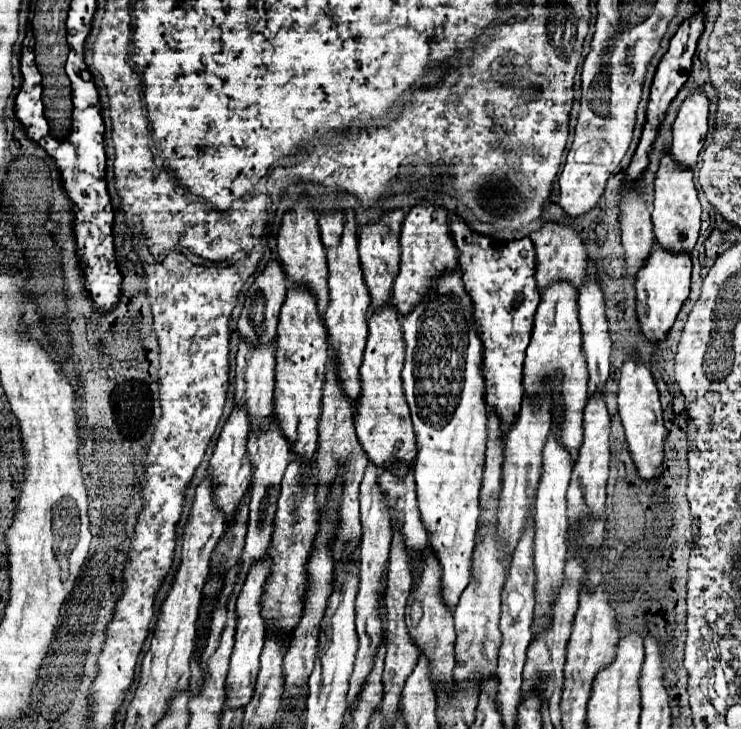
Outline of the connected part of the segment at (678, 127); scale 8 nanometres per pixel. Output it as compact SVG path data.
M693 91L685 97L679 107L677 119L673 123L673 157L685 165L693 167L697 155L703 147L703 141L709 131L709 99L703 91Z

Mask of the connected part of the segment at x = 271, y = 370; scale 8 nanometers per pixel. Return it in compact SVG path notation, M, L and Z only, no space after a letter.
M241 339L235 367L235 403L245 403L249 417L273 413L275 389L275 343L251 349Z

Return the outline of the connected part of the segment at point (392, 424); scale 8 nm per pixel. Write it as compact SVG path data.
M389 301L387 305L375 309L367 325L369 325L369 335L367 335L367 347L361 365L361 395L355 403L357 437L369 459L375 461L375 465L387 465L391 457L399 457L399 461L407 465L415 459L415 435L399 377L403 369L405 345L399 325L399 313L395 305Z

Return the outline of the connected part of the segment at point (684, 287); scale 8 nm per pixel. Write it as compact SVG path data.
M653 243L651 255L645 259L643 267L635 275L637 301L639 301L637 317L641 321L641 331L645 333L647 339L659 341L667 335L683 301L689 295L689 279L691 279L691 255L687 255L687 251L671 253L661 245Z

